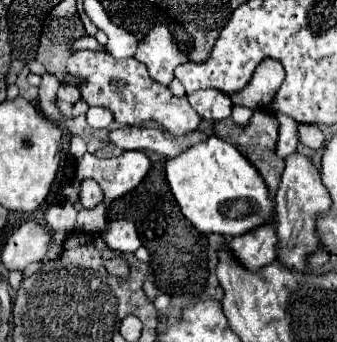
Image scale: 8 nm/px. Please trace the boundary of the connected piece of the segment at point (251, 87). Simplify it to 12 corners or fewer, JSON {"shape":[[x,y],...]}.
{"shape":[[266,58],[232,104],[264,108],[284,80],[282,62]]}

